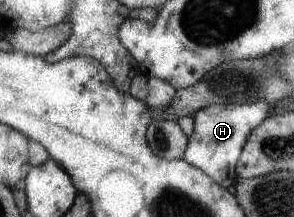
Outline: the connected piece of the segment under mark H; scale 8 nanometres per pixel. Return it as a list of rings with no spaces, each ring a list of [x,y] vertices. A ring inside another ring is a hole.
[[[258,100],[249,104],[215,104],[194,114],[194,130],[189,138],[184,159],[199,170],[206,171],[223,188],[238,184],[237,166],[247,137],[269,116],[269,102]]]

